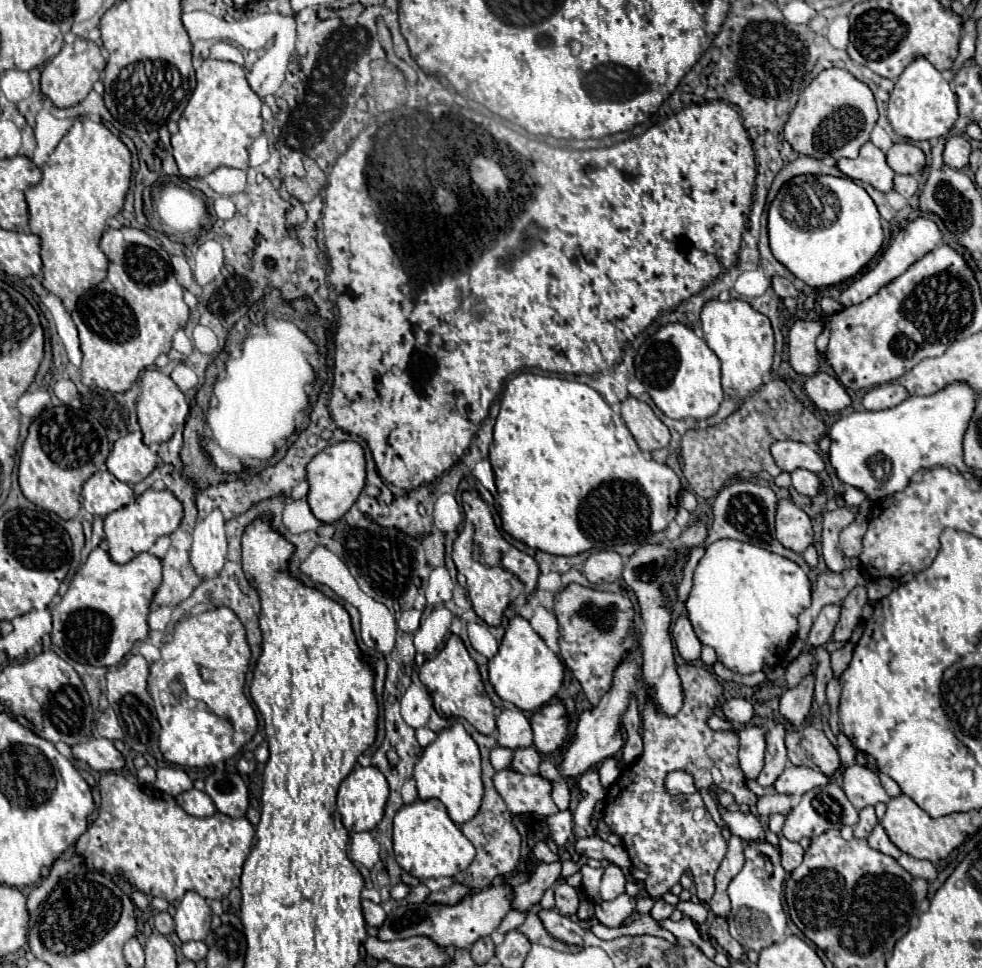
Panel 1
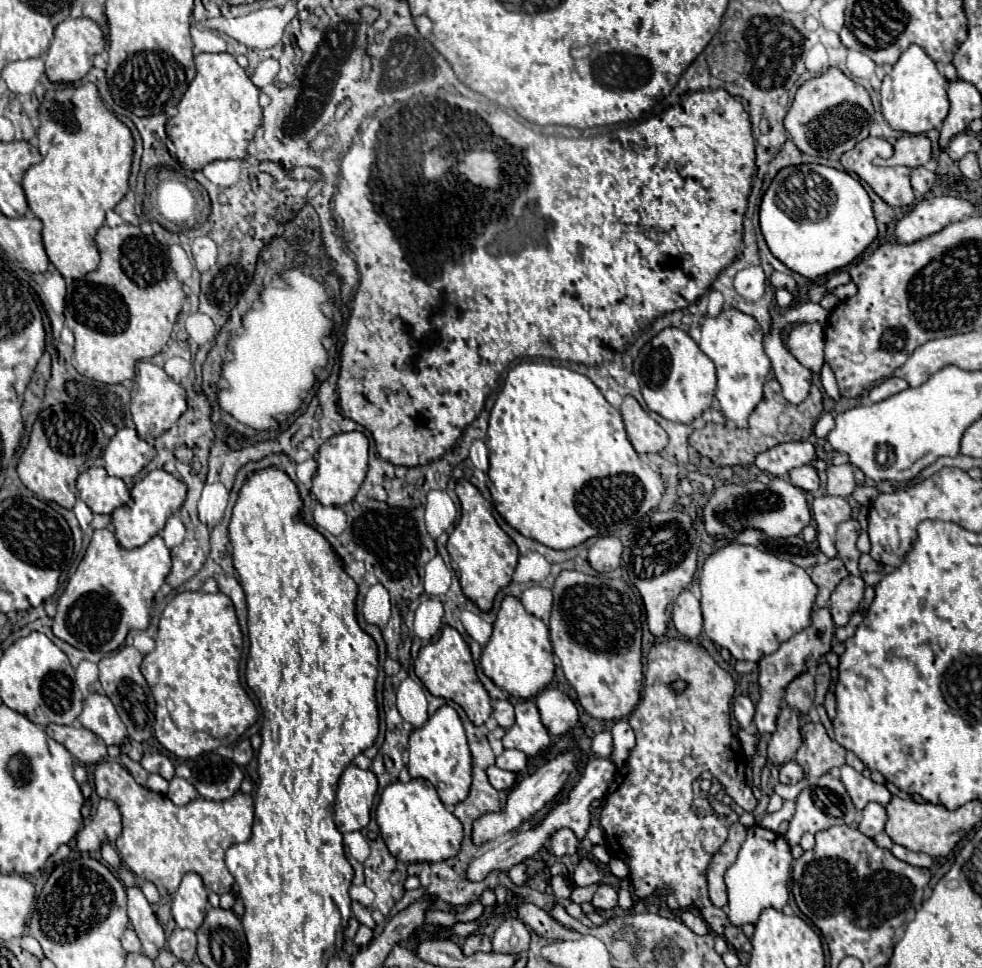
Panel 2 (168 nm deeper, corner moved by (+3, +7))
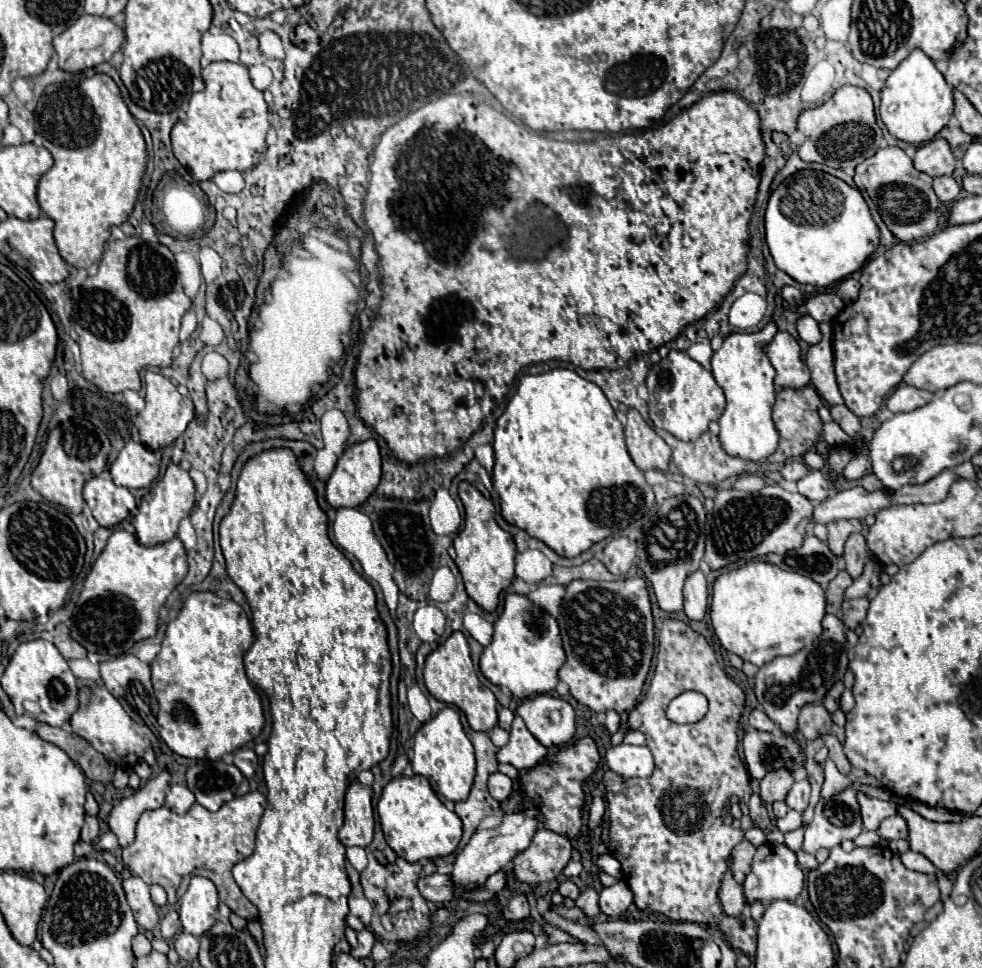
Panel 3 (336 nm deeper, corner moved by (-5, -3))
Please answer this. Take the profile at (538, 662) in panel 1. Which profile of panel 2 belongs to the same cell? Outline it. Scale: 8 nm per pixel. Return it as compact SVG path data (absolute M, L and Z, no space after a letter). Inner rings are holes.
M504 597L498 617L494 621L494 633L480 657L482 671L494 685L516 699L534 699L554 679L554 653L548 639L548 627L526 613L524 605L516 597Z

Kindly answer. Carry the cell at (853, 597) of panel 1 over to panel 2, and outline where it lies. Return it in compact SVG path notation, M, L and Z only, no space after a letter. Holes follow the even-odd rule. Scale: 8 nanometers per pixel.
M848 575L848 579L842 579L840 585L836 587L836 591L832 593L832 601L830 601L830 611L832 611L832 619L836 623L836 627L844 627L850 617L854 615L854 611L858 609L862 597L864 597L864 581L860 577Z

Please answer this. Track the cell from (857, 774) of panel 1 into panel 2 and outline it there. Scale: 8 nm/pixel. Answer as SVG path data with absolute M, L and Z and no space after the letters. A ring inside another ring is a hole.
M850 765L840 767L840 781L844 783L844 787L846 787L848 795L852 797L858 811L870 801L884 805L890 799L890 791L886 789L886 785L874 783L870 777L864 777L860 771L852 769Z

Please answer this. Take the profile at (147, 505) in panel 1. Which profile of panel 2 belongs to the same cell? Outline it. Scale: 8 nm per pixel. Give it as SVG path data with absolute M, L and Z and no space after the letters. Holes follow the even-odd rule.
M156 469L156 471L150 471L140 483L134 485L134 489L130 491L130 497L132 497L130 503L120 505L112 513L114 533L116 533L118 545L122 549L136 549L136 547L144 545L148 539L152 539L154 535L158 535L162 531L166 519L170 515L174 515L180 509L180 505L184 503L186 487L182 481L174 479L164 469Z

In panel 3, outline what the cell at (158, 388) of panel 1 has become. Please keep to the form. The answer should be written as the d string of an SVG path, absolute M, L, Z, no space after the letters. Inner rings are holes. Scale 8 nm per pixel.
M146 371L144 381L146 381L146 407L136 417L134 425L140 431L142 443L148 449L156 451L156 449L170 445L172 441L176 441L186 431L186 425L194 419L194 405L192 405L190 397L184 397L178 393L176 385L172 385L172 381L168 377L160 375L156 371Z

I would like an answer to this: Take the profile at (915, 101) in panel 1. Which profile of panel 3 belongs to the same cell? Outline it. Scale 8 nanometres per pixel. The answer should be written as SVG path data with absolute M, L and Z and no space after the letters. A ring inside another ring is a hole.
M914 49L886 79L882 87L880 101L880 119L886 125L888 133L906 143L926 143L930 141L942 127L946 127L948 119L954 111L952 87L946 83L942 73L934 67L932 59L926 57L920 49Z

